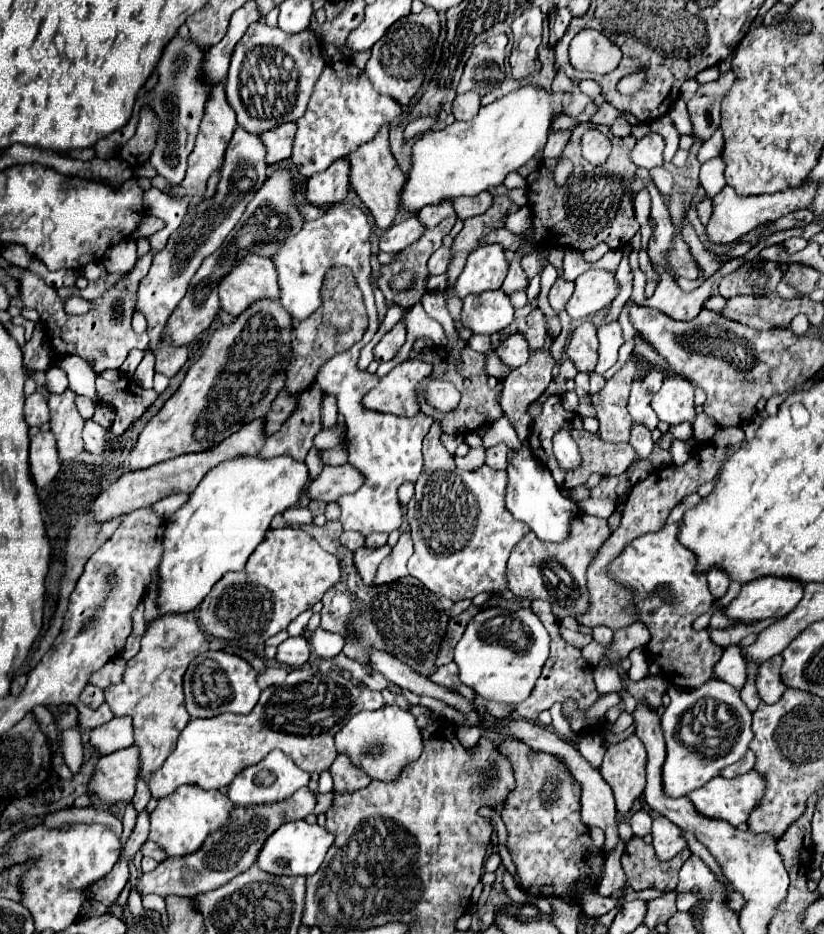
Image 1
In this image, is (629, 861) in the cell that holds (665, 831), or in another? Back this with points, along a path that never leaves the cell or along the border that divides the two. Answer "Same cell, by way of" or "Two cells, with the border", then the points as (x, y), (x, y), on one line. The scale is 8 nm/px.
Two cells, with the border (651, 845), (655, 850), (656, 856), (664, 862), (674, 859), (675, 855), (688, 848)

